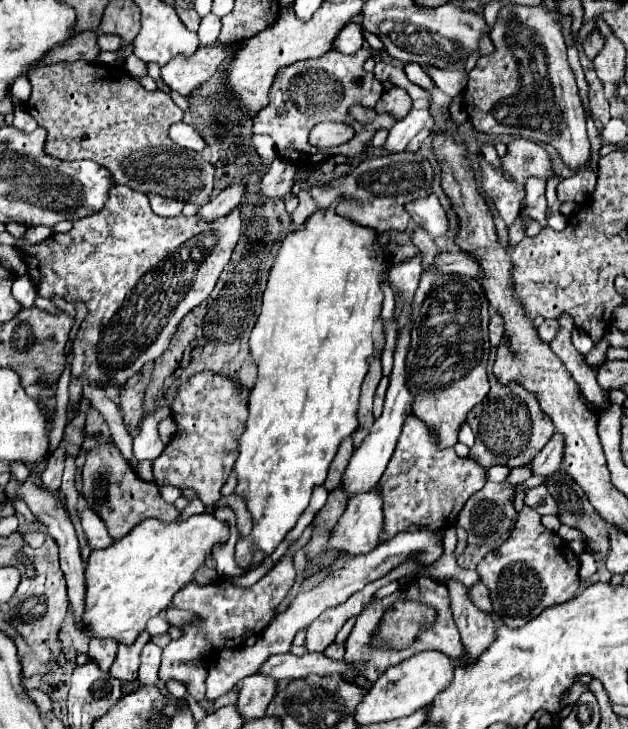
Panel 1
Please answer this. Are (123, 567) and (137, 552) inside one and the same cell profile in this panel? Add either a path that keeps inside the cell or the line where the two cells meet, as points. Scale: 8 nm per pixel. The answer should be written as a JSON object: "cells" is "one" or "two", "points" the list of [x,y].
{"cells":"one","points":[[124,567]]}

